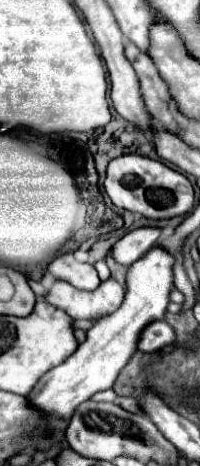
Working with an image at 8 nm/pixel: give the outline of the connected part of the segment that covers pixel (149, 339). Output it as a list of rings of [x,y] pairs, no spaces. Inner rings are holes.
[[[159,320],[159,322],[149,324],[149,326],[143,330],[141,340],[139,340],[139,350],[141,350],[141,352],[157,352],[157,350],[161,350],[163,346],[173,344],[175,338],[177,338],[177,336],[175,336],[175,330],[173,330],[167,322]]]

